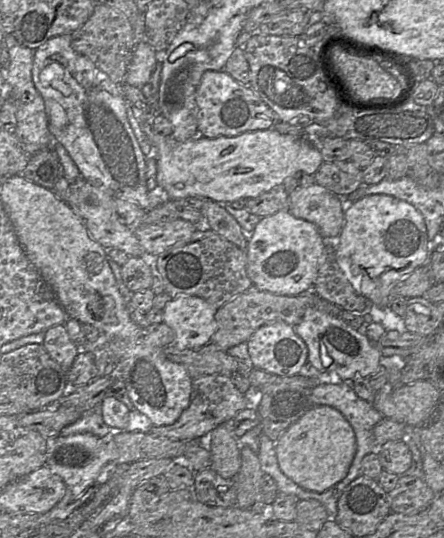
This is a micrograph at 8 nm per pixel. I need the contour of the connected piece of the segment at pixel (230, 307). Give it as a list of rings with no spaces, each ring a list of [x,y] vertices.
[[[251,285],[244,292],[218,308],[215,315],[216,330],[211,337],[210,343],[214,344],[219,350],[226,352],[229,348],[246,342],[259,327],[265,324],[282,320],[289,325],[295,326],[301,321],[304,313],[309,308],[315,308],[333,316],[339,316],[342,311],[339,306],[323,299],[312,289],[298,295],[276,295],[259,290],[254,285]]]

